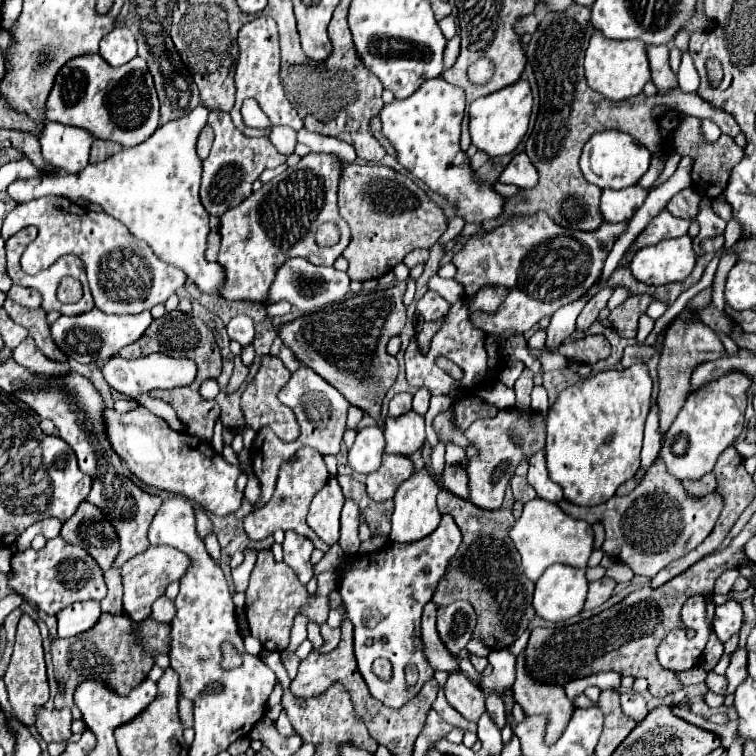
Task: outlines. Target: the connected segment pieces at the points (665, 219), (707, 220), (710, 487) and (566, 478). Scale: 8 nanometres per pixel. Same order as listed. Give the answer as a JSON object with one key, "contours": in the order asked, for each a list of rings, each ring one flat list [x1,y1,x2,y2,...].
{"contours":[[[661,210,649,224,647,228,635,238,635,242,627,248,627,252,623,254,621,262,619,262,619,268,627,268,635,256,637,250,641,250,643,246,649,246,649,244,657,244,661,240,667,240,667,238,677,238,677,236,685,236,687,230,689,230,689,220,681,220,681,218,675,218,671,216,667,210]],[[701,200,701,212,699,212,699,216,697,216,697,222,699,222,699,226,701,226,699,238,713,238,713,236,723,234,725,220,721,220,721,218,711,210,711,202,707,202,707,200]],[[711,472,711,474,707,474,707,476,699,478,699,480,691,480,691,482,683,482,683,484,687,486,689,492,693,492,697,496,703,496,703,494,709,494,709,492,713,492,717,488,717,478]],[[633,364,627,370,607,370,565,388,549,410,547,418,547,470,549,478,563,488,569,502,577,506,597,506,607,502,615,490,639,470,639,454,643,444,643,426,651,408,653,380,647,364]]]}

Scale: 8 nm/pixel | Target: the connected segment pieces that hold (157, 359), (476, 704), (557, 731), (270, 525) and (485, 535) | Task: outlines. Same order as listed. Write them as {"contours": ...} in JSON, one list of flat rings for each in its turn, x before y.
{"contours":[[[155,353,145,357,137,358,137,360,123,360,123,358,111,358,105,368,103,368,103,376,107,380,107,384,125,394,129,400,139,402,141,406,145,406,149,412,153,412,155,416,163,418,171,430,183,432,187,430,187,426,179,420,179,416,175,414,175,410,171,408,171,404,151,398,149,392,153,389,172,389,174,387,187,386,195,380,195,364,187,358,179,360,179,358,171,358,171,356,163,356,163,354]],[[449,672,443,686,447,702,467,720,477,722,485,712,485,694,473,686,473,682,459,672]],[[525,652,517,656,517,680,513,686,513,698,519,702,527,716,531,714,547,714,547,742,557,742,563,730,567,728,567,720,571,718,573,704,565,696,565,690,557,684,543,684,529,676,525,668]],[[305,446,301,450,297,450,295,454,295,460,287,460,281,468,279,468,279,478,277,478,277,488,275,488,275,494,271,498,271,502,263,508,259,508,257,512,251,512,245,520,243,520,243,526,245,526,245,532,247,536,255,542,259,540,265,540,267,536,271,536,275,530,293,530,305,538,309,538,315,548,319,548,321,552,327,552,329,546,307,526,305,522,305,516,307,516,307,510,309,510,309,504,311,504,311,498,327,484,329,480,329,474,327,474,327,468,325,468,325,462,323,462,323,456]],[[439,490,437,506,441,514,451,514,457,522,463,540,457,554,451,558,445,576,439,580,431,602,441,608,455,600,467,600,477,614,475,638,481,638,489,650,509,648,529,626,535,616,531,606,533,582,527,580,521,568,521,558,509,538,509,530,515,524,511,510,481,510,473,502,455,498,447,490]]]}

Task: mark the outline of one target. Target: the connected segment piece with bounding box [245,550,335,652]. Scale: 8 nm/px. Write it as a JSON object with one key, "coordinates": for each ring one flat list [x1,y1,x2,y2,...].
{"coordinates":[[269,550,259,552,257,564,251,572,251,580,249,580,249,588,247,588,247,622,249,622,249,632,261,640,261,644,265,646,265,650,273,650,273,652,281,652,289,646,289,630,293,624,295,614,305,608,305,614,309,616,311,622,317,624,325,624,327,622,327,614,329,614,329,592,333,590,333,572,327,570,323,574,319,574,319,596,311,598,307,588,299,582,297,574,285,564,285,562,275,562,273,554]]}

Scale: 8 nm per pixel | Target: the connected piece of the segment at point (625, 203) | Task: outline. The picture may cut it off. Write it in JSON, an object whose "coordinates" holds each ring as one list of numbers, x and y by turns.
{"coordinates":[[637,184,623,190,603,190,599,210,605,222,627,222,645,202,645,198,647,190]]}

